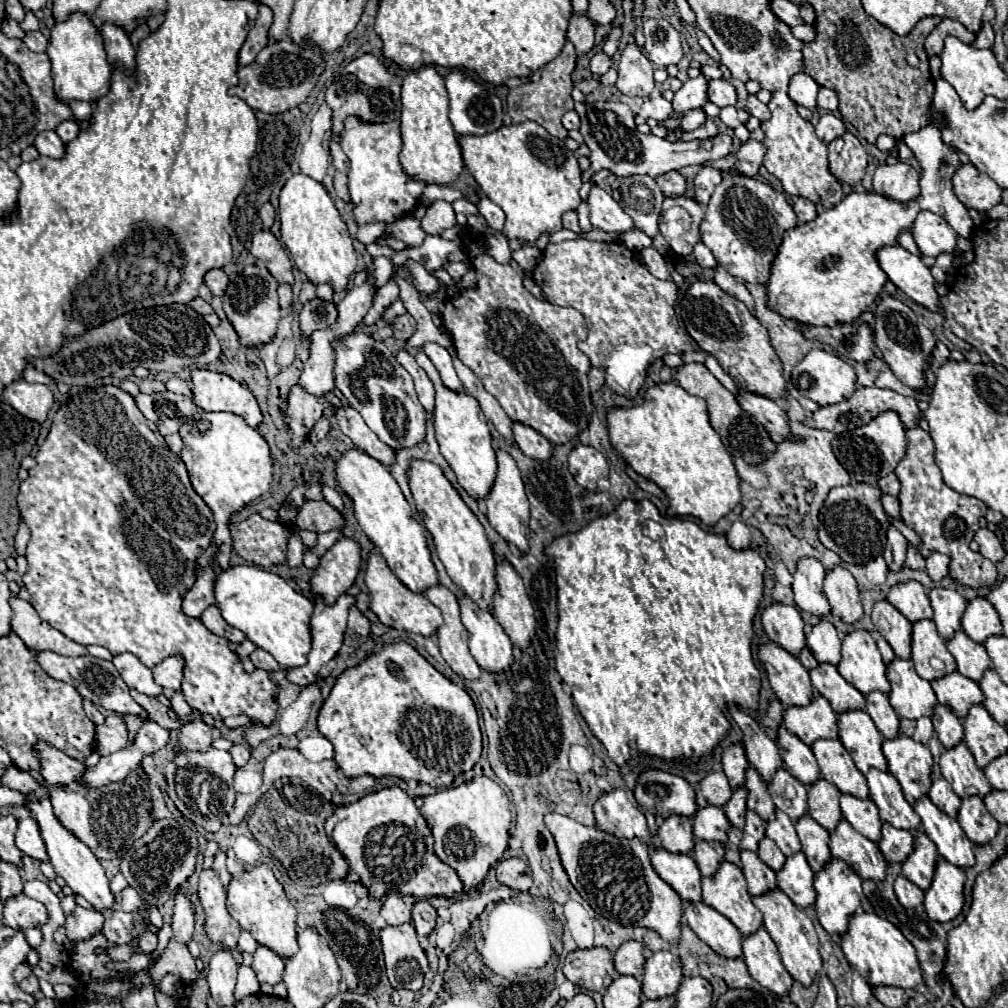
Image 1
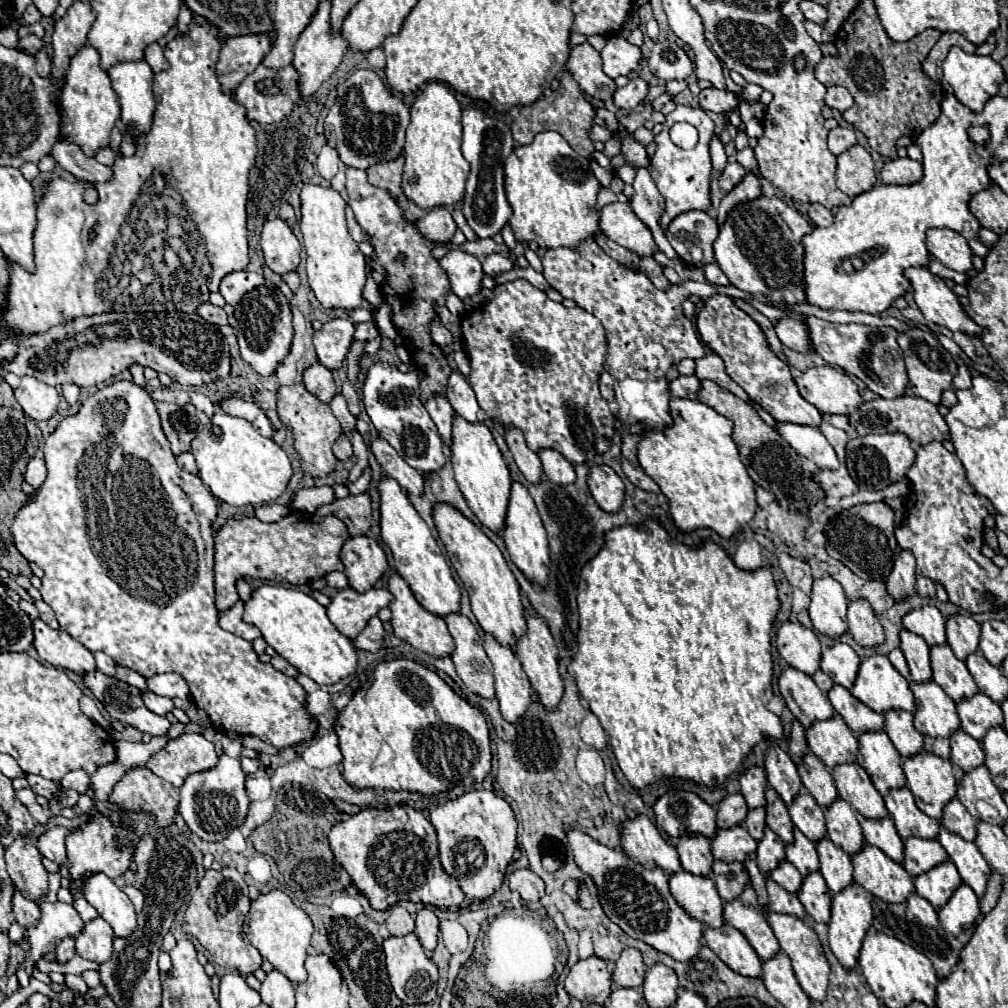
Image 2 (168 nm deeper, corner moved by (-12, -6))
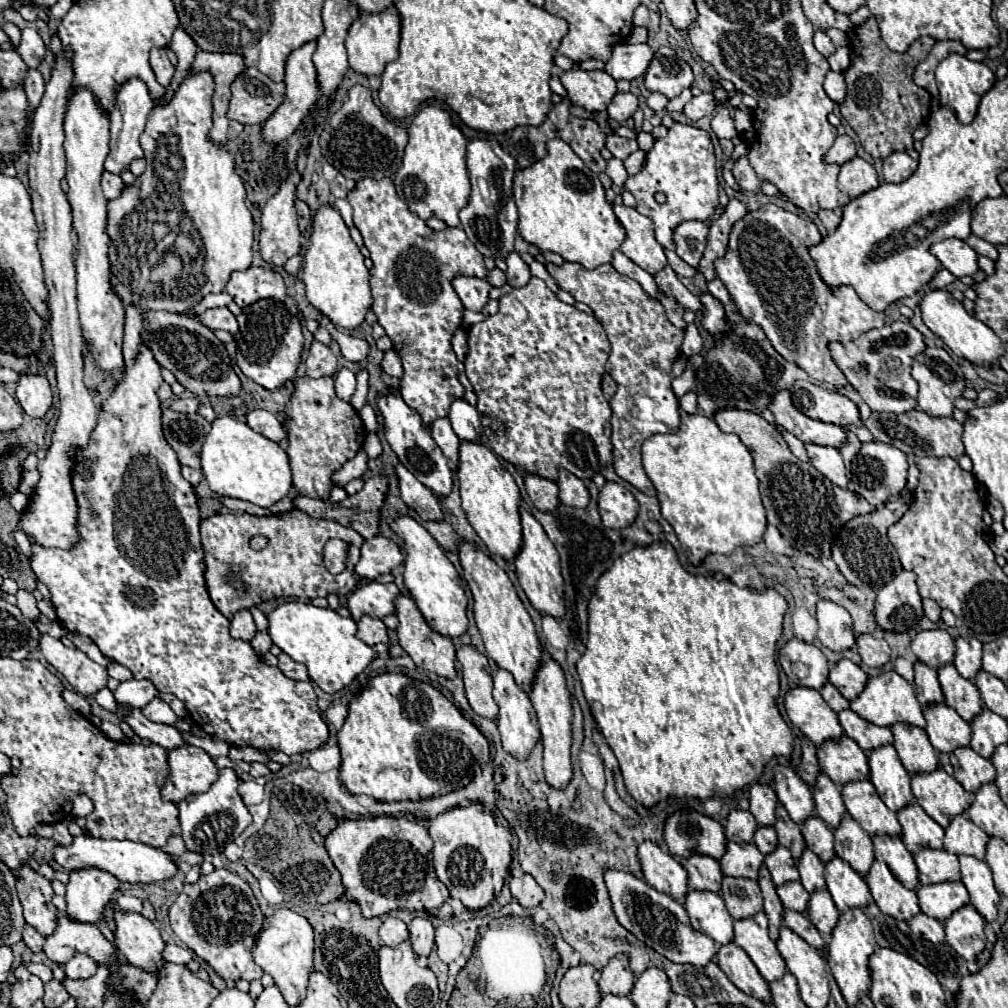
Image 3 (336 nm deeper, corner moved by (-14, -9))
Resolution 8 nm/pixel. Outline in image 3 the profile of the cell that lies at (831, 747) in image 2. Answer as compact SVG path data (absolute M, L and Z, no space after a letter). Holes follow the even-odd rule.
M848 735L824 741L818 747L818 763L836 785L844 785L846 781L862 781L870 775L866 753Z

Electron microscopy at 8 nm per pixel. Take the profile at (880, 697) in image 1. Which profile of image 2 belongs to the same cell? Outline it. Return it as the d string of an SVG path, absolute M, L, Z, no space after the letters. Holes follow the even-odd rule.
M890 710L884 714L886 726L884 732L890 736L892 744L900 752L902 758L910 758L912 754L918 754L924 748L922 734L912 724L912 714L904 710Z

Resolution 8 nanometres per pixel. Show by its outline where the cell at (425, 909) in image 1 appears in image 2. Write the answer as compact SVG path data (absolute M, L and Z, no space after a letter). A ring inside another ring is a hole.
M426 908L420 910L416 914L416 930L414 930L414 934L418 936L424 950L434 950L436 940L438 940L438 918L436 918L436 914L426 910Z

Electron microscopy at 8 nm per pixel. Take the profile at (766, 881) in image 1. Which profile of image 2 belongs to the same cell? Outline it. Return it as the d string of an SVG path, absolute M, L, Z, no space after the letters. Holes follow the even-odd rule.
M768 878L766 882L768 888L768 898L770 898L770 910L778 912L778 914L792 914L800 920L806 920L806 910L800 904L796 894L788 894L784 888L780 888L776 882L772 882Z

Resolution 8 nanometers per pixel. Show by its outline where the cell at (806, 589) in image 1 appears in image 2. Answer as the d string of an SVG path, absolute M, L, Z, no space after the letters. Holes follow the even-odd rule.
M826 576L826 578L814 580L812 602L808 608L814 630L830 638L842 636L848 630L846 608L848 608L848 598L842 586L834 578Z

